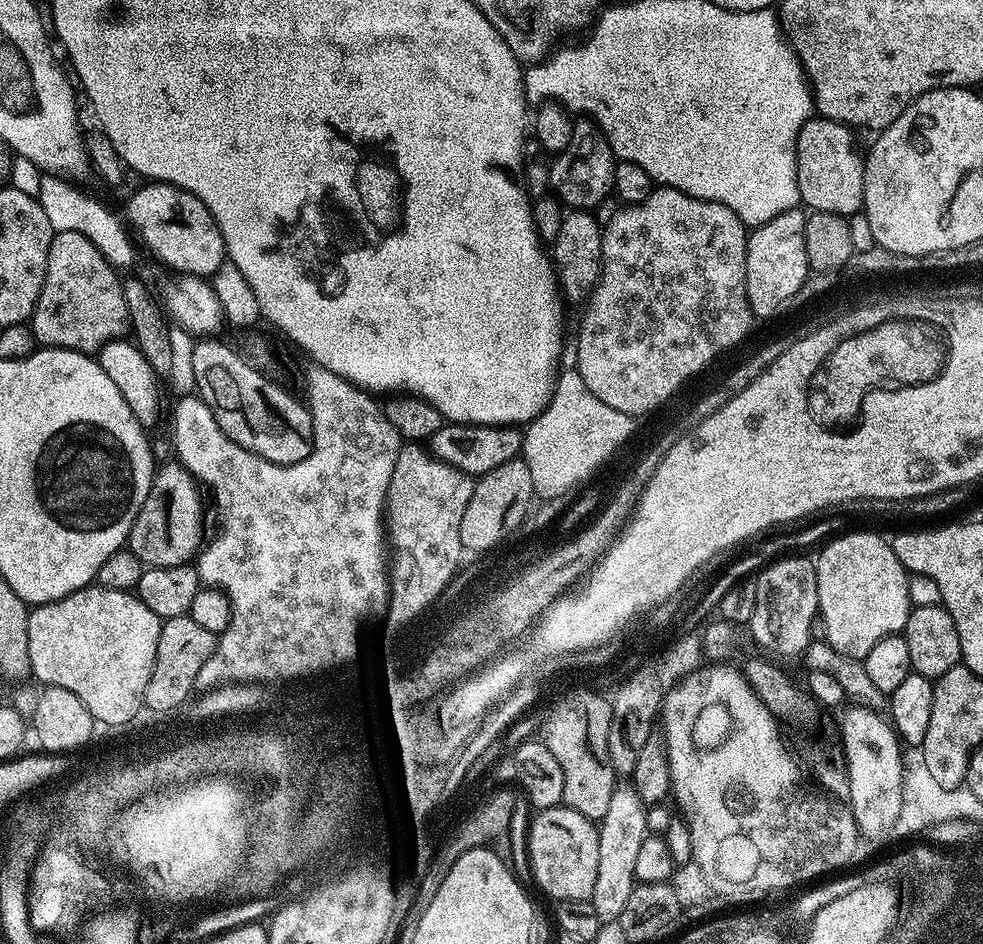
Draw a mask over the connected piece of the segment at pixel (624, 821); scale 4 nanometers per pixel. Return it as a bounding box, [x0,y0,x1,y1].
[592,786,648,922]

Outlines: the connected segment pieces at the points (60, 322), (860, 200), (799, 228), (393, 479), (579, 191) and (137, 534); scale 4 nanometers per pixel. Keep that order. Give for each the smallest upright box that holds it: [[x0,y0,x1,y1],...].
[[30,232,129,353],[796,118,864,216],[746,206,810,317],[386,443,473,550],[550,118,617,210],[126,463,198,568]]

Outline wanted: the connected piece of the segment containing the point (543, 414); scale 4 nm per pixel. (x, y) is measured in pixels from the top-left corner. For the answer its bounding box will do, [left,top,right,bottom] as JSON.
[522,370,629,501]

